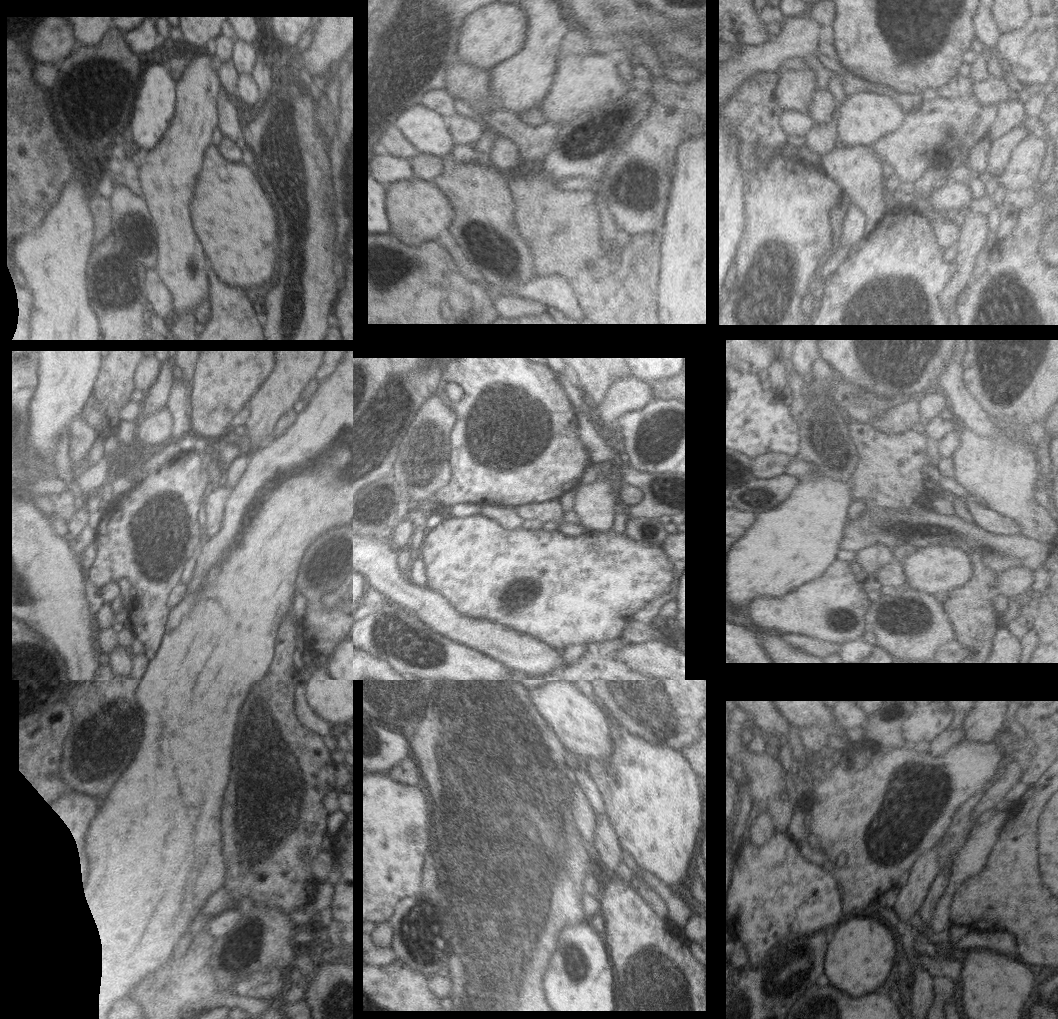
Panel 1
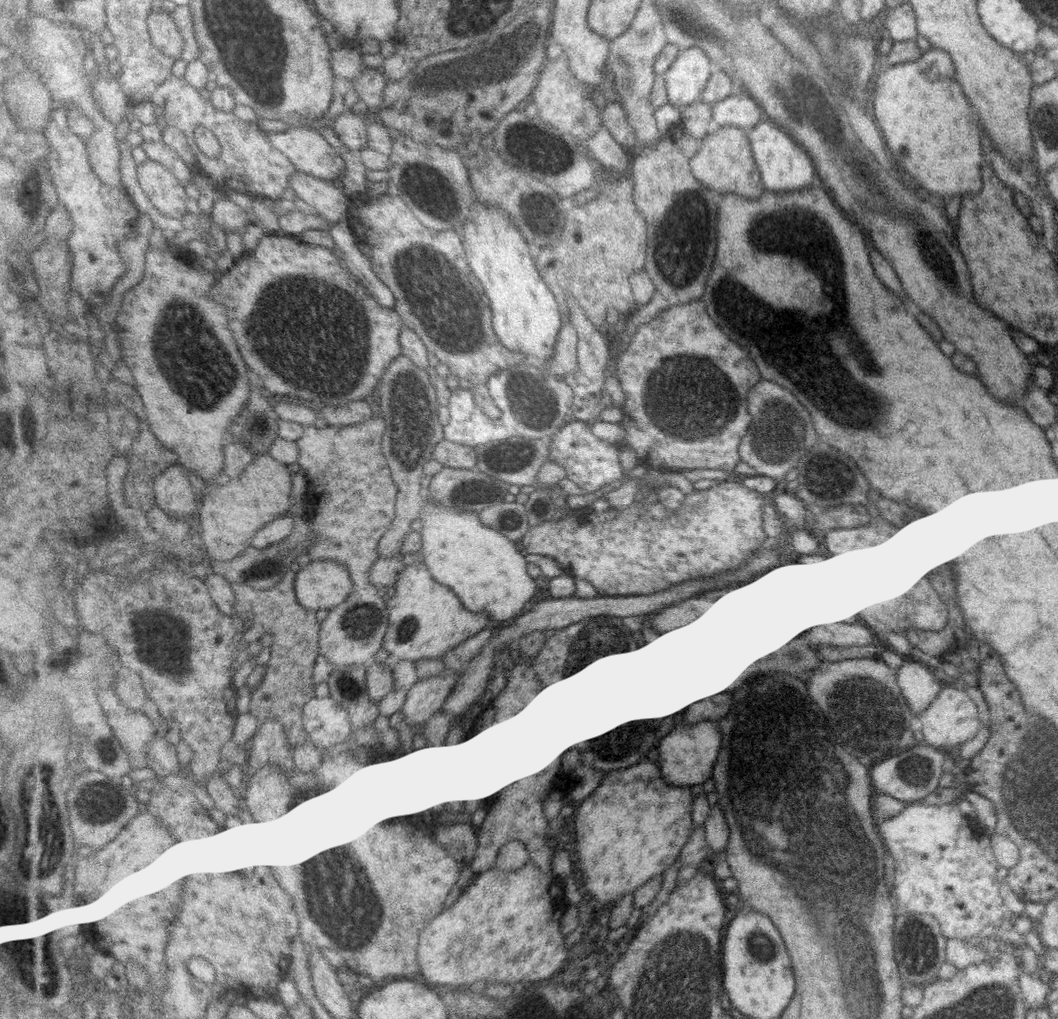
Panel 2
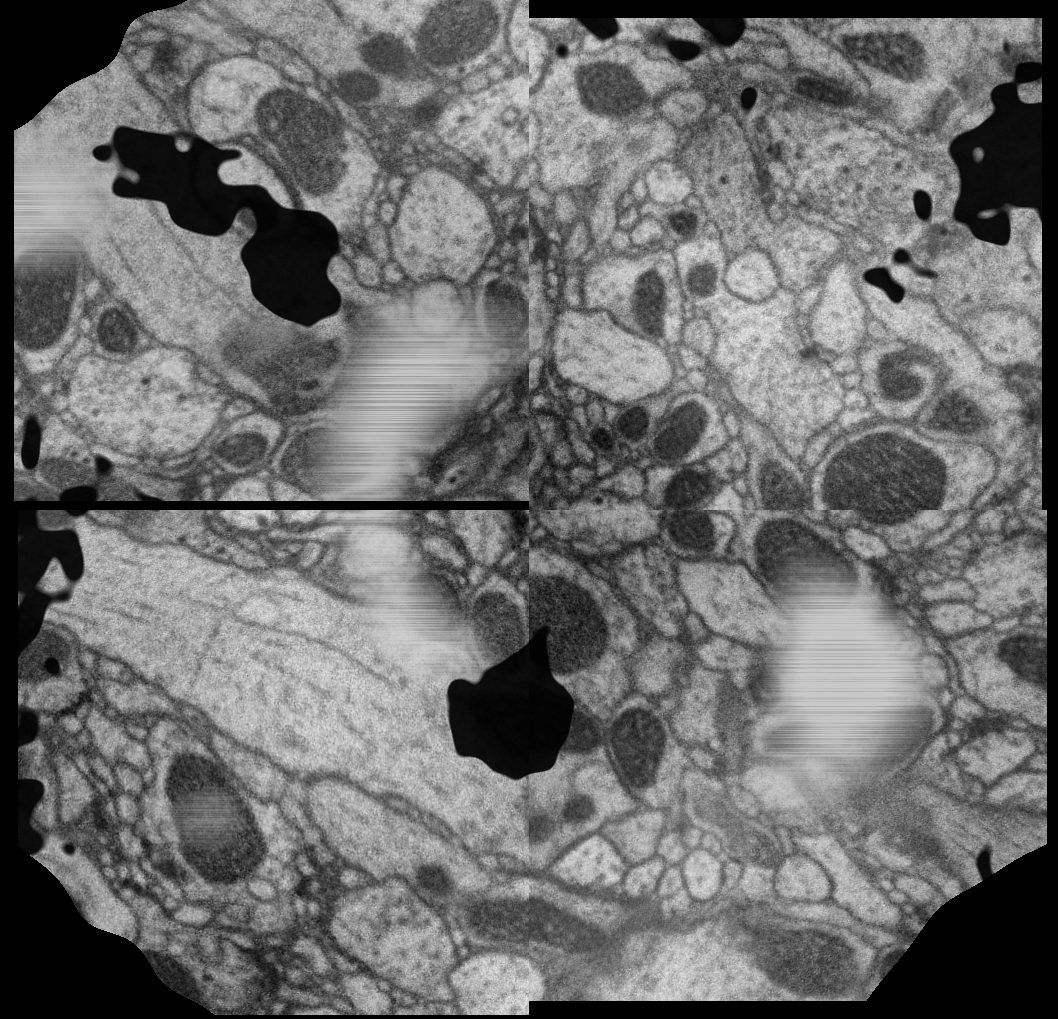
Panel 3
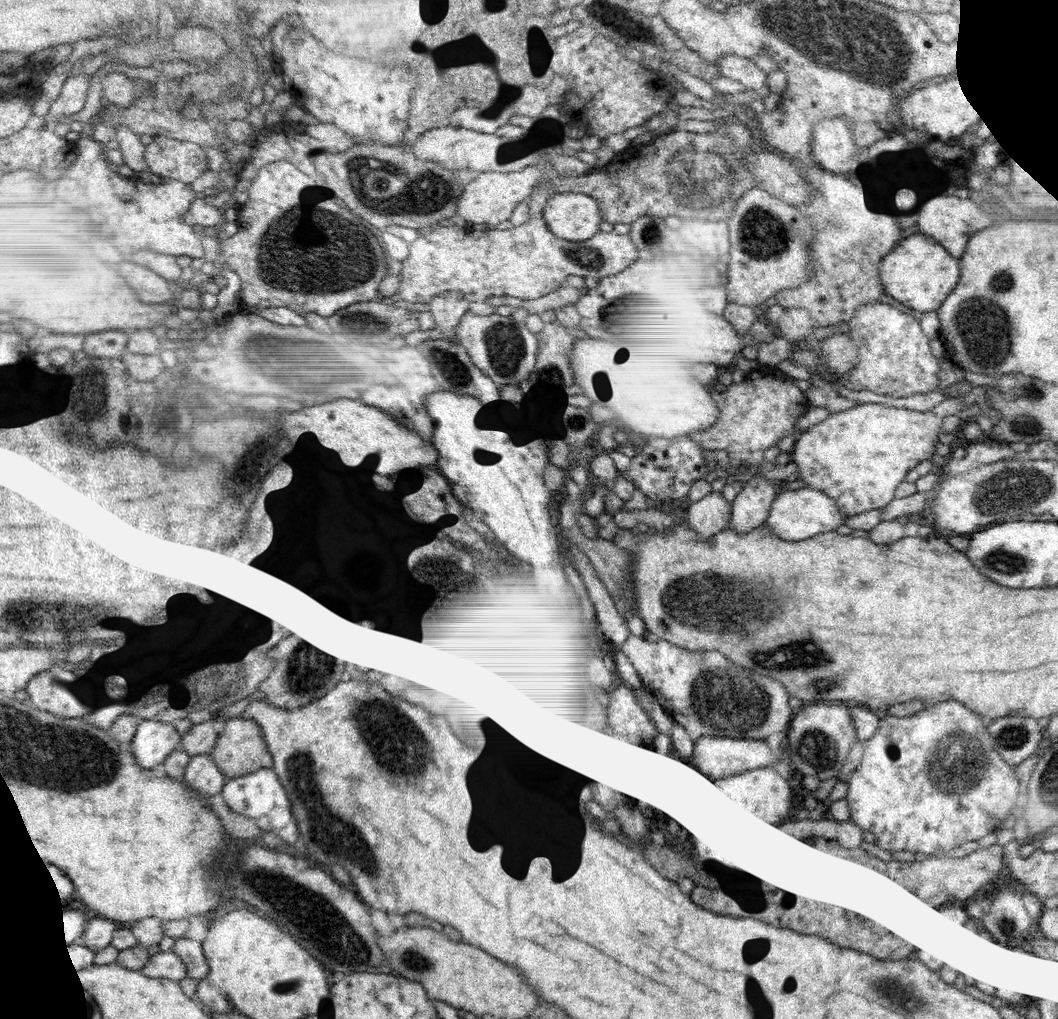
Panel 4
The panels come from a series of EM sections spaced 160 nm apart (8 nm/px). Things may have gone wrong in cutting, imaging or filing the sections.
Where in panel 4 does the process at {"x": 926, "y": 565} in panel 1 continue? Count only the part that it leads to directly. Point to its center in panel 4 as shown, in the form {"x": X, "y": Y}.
{"x": 573, "y": 218}

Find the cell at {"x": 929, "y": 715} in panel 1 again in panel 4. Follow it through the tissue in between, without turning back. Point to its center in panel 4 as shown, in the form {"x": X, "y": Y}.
{"x": 712, "y": 239}

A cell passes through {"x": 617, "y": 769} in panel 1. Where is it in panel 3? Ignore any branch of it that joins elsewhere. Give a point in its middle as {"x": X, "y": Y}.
{"x": 442, "y": 232}

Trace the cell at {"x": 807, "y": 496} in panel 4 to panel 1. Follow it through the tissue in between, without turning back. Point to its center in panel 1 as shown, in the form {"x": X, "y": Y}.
{"x": 577, "y": 723}

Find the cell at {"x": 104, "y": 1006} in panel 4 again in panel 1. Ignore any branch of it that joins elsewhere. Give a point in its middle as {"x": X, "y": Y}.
{"x": 166, "y": 188}

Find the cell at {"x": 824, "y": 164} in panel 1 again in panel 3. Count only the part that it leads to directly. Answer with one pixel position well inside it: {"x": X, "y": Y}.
{"x": 954, "y": 589}

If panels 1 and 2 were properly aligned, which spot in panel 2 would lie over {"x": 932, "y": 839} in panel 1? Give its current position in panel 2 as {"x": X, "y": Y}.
{"x": 305, "y": 910}

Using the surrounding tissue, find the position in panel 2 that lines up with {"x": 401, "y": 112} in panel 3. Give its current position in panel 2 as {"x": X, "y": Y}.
{"x": 578, "y": 992}

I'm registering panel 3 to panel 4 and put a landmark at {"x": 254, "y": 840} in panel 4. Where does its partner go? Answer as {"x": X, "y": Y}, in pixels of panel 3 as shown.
{"x": 572, "y": 893}

